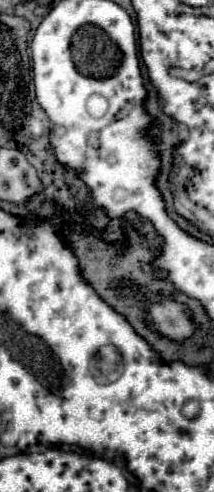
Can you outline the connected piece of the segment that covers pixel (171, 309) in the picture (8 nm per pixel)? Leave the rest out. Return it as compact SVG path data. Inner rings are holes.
M176 300L152 304L150 322L160 334L174 338L174 340L184 340L184 338L192 336L192 332L194 332L194 324L186 316L186 308L182 304L178 304Z

